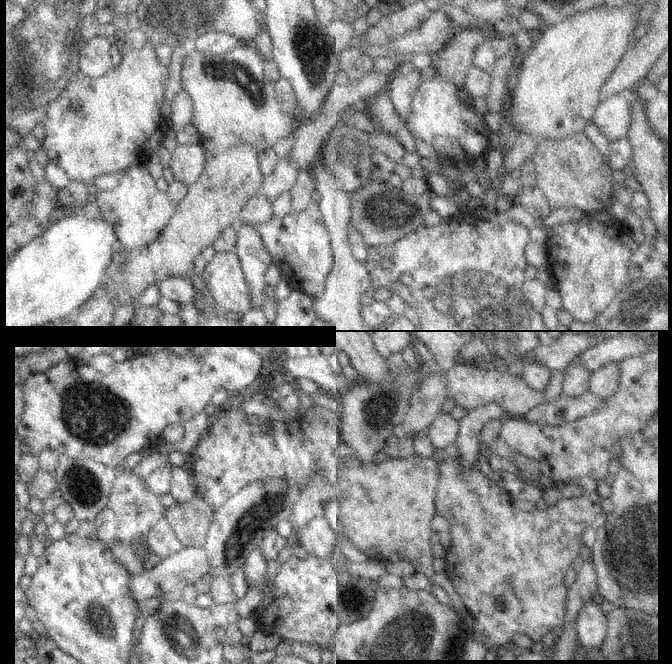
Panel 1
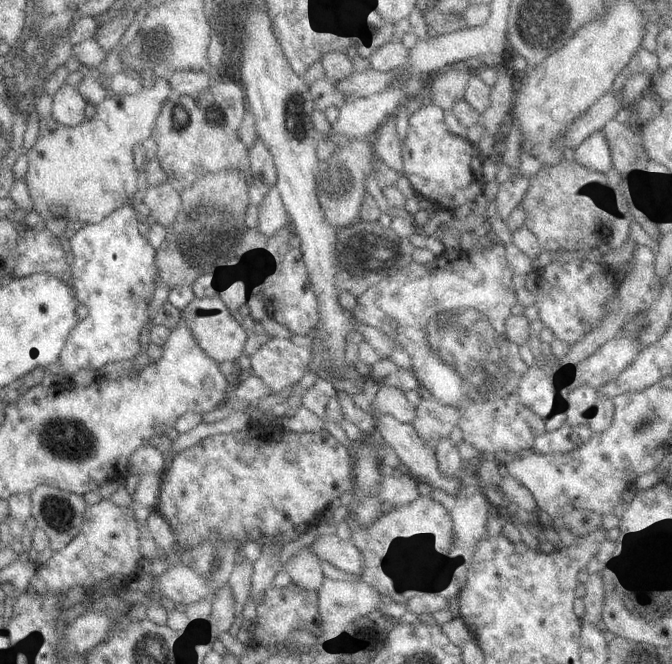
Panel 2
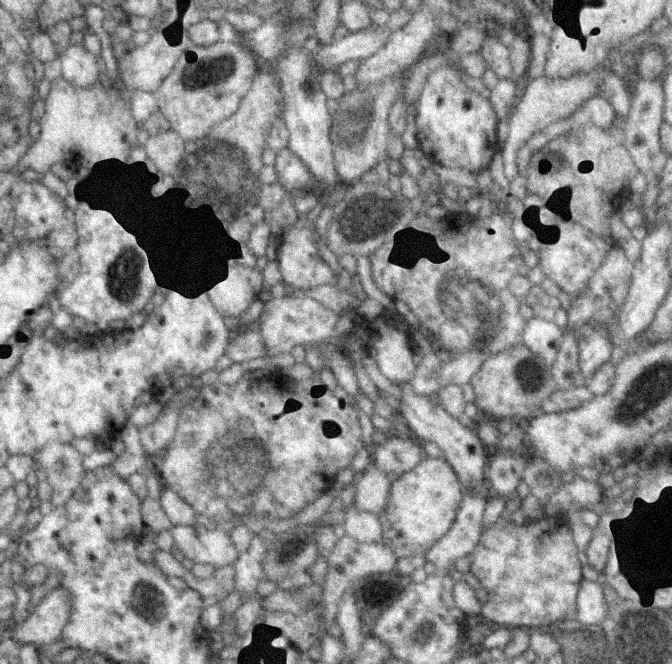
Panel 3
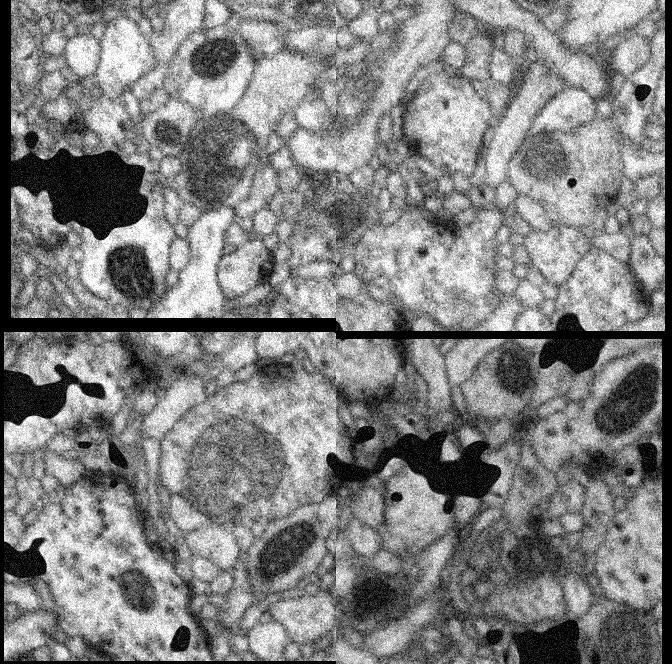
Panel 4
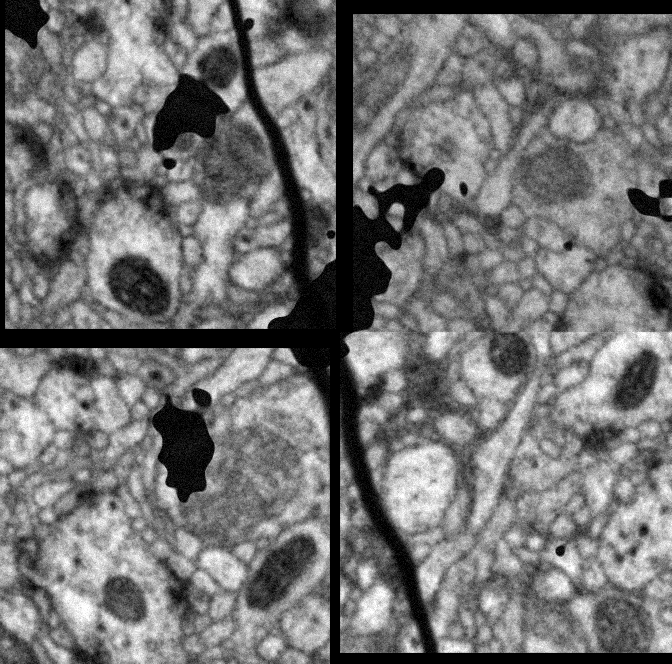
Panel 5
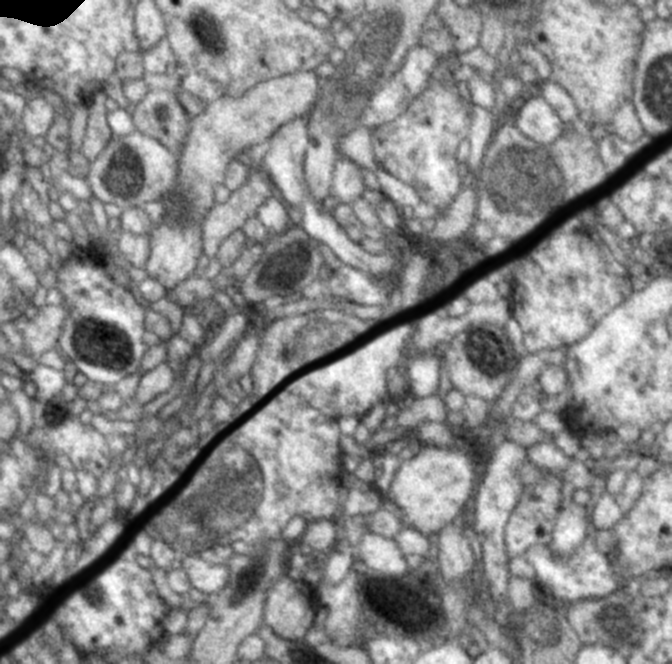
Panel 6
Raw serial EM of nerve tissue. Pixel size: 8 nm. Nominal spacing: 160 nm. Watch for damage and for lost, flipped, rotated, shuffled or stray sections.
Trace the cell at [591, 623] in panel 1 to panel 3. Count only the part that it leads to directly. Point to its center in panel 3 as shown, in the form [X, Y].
[591, 607]

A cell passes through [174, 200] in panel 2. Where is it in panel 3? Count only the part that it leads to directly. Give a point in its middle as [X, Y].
[164, 150]

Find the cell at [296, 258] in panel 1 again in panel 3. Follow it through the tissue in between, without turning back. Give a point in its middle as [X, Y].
[300, 267]

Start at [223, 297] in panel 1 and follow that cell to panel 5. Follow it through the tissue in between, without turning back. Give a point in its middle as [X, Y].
[256, 269]

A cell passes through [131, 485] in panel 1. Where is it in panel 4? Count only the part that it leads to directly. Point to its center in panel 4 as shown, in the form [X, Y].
[113, 589]

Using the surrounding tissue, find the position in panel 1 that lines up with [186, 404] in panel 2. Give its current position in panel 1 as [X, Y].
[211, 377]

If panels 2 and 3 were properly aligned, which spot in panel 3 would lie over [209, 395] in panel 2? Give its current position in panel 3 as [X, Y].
[219, 353]

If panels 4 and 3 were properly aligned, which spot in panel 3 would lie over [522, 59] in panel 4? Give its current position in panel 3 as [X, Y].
[529, 60]

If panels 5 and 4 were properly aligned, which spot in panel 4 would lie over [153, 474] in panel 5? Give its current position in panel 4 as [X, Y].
[151, 459]

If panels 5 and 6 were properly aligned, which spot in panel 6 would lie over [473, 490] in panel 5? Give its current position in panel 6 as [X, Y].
[470, 499]

